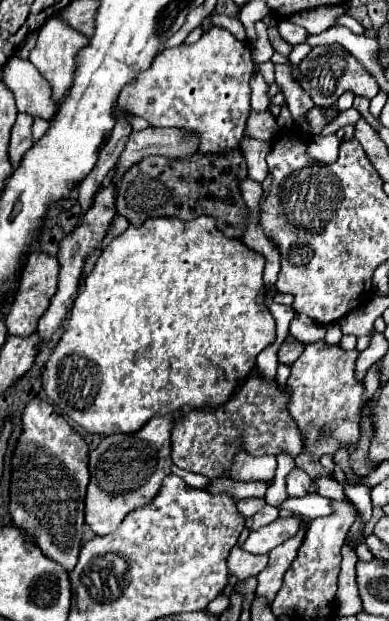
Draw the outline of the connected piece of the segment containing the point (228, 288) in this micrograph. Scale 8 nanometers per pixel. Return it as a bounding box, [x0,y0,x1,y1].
[41,216,275,436]

